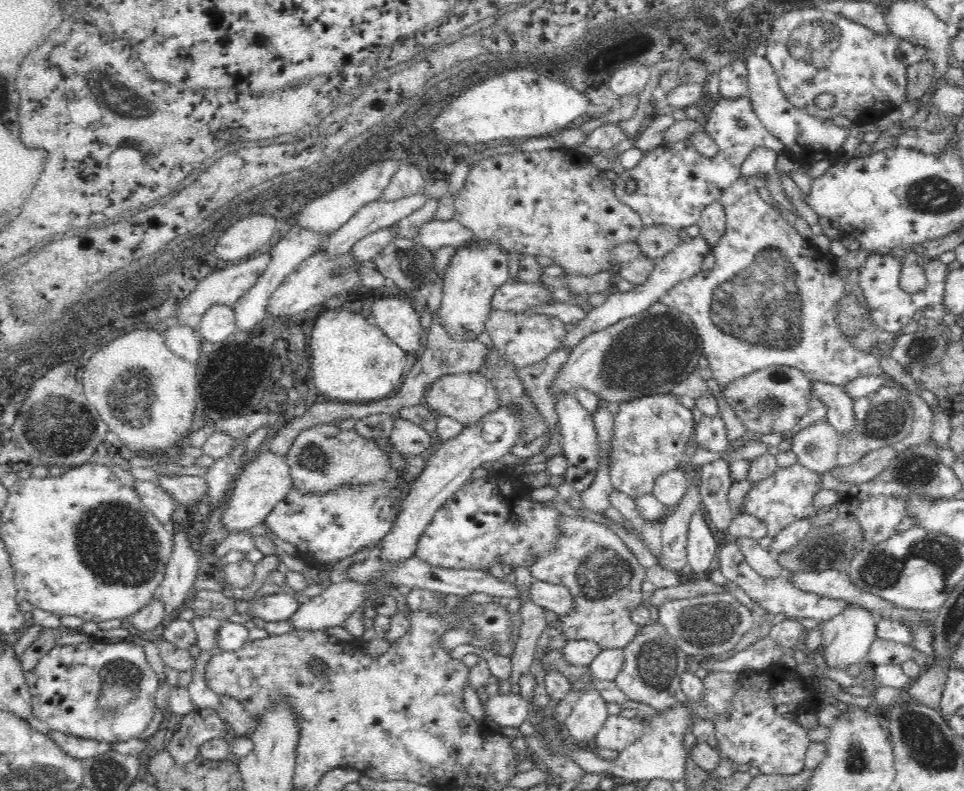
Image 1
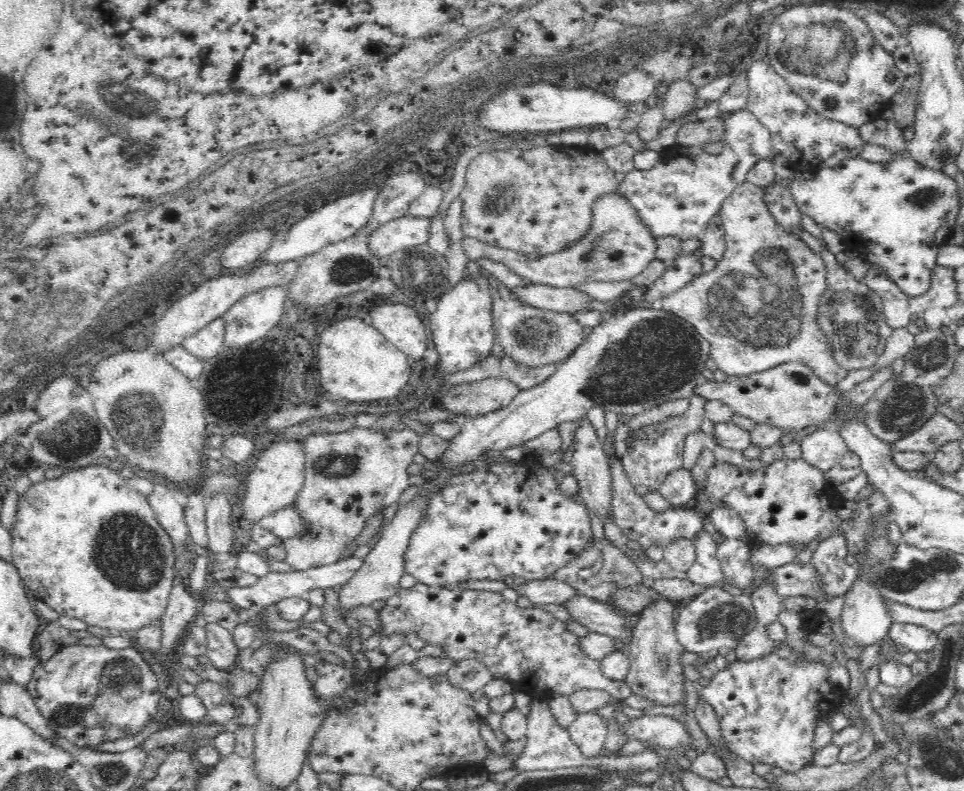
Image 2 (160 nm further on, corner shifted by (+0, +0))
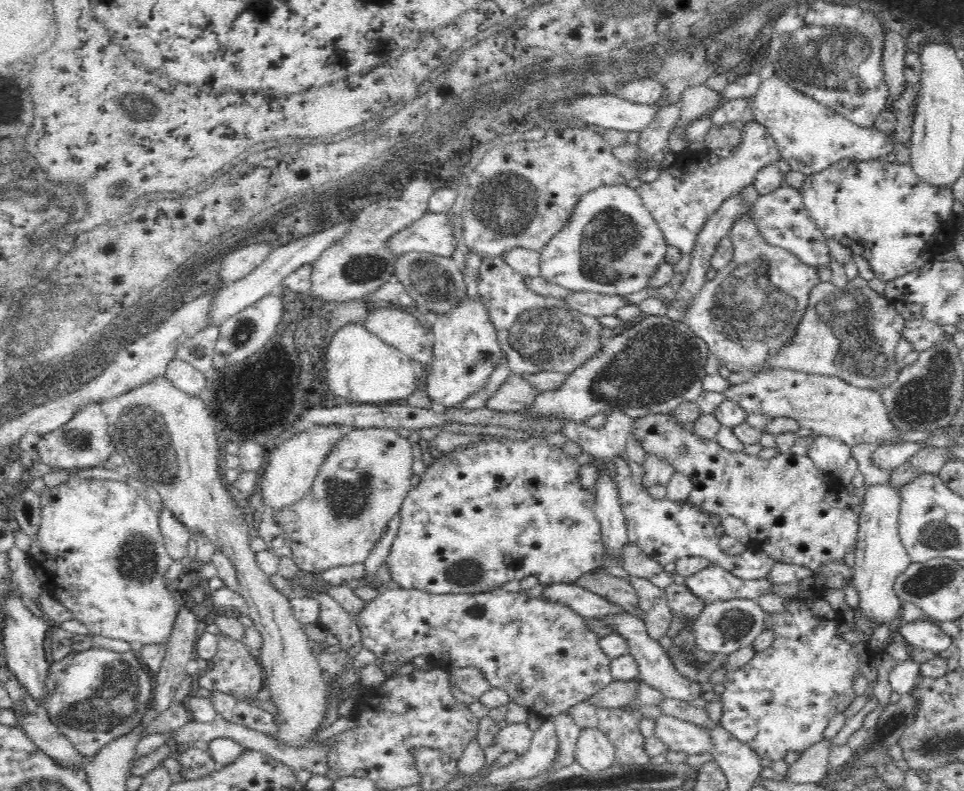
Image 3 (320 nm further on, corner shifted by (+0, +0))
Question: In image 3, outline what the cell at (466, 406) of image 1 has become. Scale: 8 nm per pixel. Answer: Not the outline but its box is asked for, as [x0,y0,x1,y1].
[486,373,539,412]

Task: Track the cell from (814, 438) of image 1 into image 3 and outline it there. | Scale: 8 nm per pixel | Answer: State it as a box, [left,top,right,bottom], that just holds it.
[807,435,851,476]

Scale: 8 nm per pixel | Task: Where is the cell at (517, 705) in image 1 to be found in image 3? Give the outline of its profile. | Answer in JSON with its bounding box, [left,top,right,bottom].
[485,724,535,764]

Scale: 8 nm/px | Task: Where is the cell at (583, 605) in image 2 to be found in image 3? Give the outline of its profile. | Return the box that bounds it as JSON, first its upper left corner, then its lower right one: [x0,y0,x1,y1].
[600,612,705,702]

